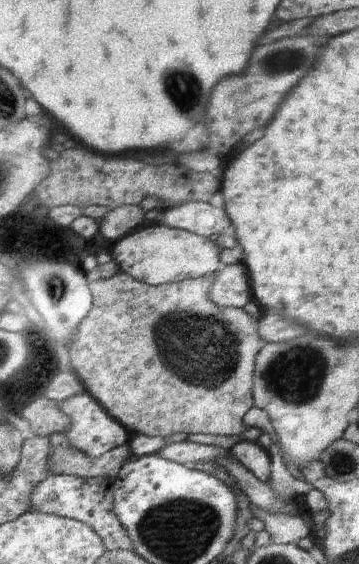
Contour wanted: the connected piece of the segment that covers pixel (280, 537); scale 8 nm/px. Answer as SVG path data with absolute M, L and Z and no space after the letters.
M252 504L254 516L263 521L265 530L276 544L296 544L302 538L309 536L309 528L300 515L271 514Z

